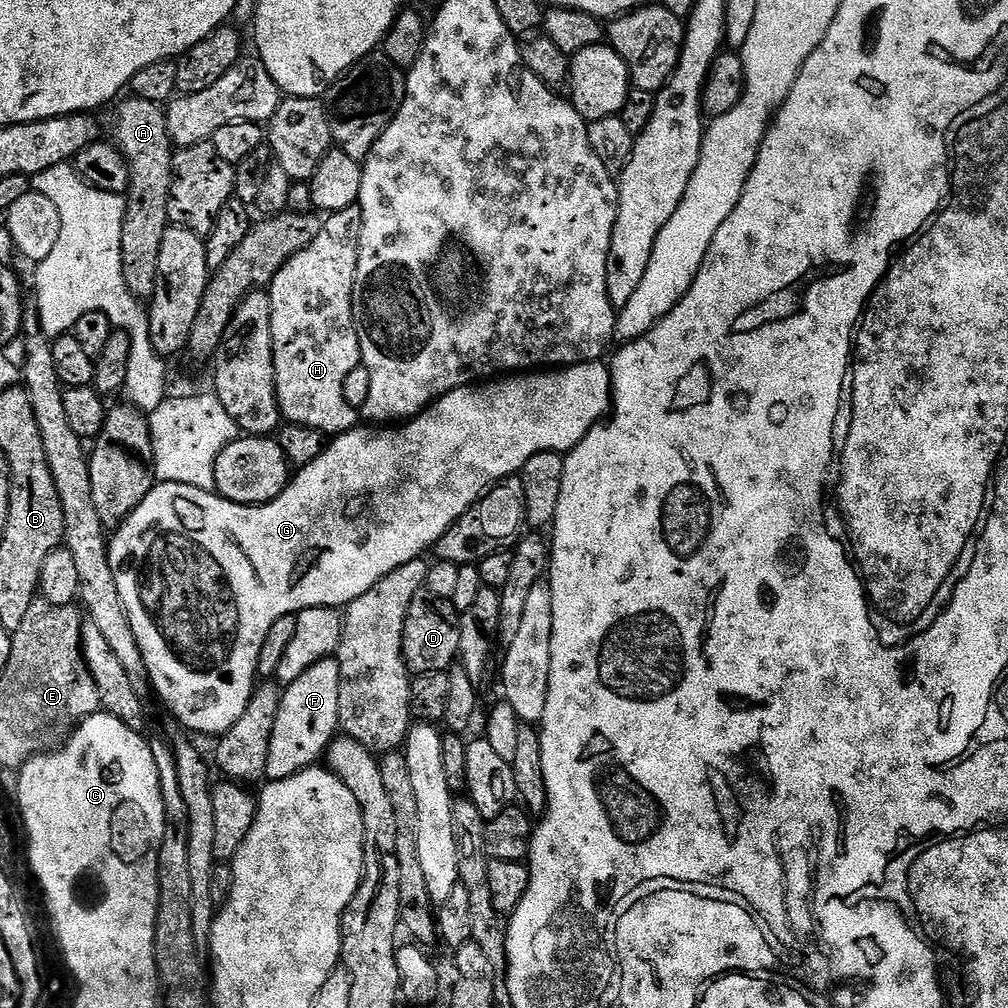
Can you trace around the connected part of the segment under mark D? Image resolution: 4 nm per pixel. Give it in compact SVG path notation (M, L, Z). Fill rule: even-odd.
M427 590L414 594L414 602L410 602L410 610L406 614L402 650L404 665L413 677L447 672L453 667L460 655L460 618L452 601L438 598L438 594Z

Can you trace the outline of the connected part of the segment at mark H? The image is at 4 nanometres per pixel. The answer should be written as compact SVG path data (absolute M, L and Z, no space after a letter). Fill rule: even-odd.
M359 207L333 212L324 220L322 230L306 250L294 254L272 279L272 337L274 338L274 374L280 415L288 424L311 428L325 437L335 438L357 427L357 409L342 398L342 382L350 370L361 367L360 343L352 317L352 291L358 270L360 237Z

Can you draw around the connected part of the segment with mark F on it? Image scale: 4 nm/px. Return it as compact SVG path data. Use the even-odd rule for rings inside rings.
M329 658L310 666L302 678L283 689L278 718L274 721L274 738L270 738L270 758L266 773L269 781L285 780L303 768L313 767L325 755L340 728L340 668Z

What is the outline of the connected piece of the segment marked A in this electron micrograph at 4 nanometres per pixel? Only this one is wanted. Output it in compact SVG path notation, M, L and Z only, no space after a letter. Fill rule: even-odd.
M135 98L127 99L121 99L115 105L116 117L112 120L111 137L115 147L128 161L130 170L126 193L128 205L126 218L122 222L122 274L130 294L140 302L148 302L156 289L162 234L170 227L168 195L172 185L174 145L168 137L168 118L161 105Z

